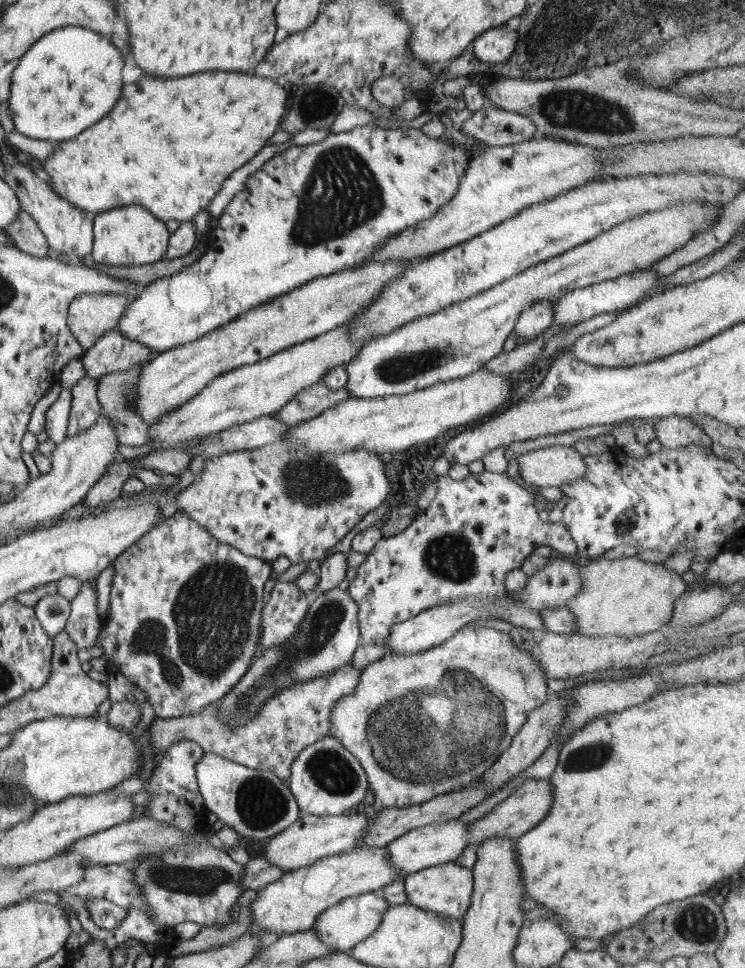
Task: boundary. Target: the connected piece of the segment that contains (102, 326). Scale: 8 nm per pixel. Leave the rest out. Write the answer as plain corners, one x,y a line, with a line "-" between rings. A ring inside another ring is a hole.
84,293
72,299
67,326
84,352
92,349
106,332
119,328
130,301
128,295
114,293

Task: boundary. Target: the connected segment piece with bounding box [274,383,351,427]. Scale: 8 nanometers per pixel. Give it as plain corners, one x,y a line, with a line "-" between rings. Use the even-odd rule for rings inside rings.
316,383
316,385
298,392
290,402
274,413
274,416
292,427
303,420
310,420
325,410
334,408
335,404
350,398
350,392
346,392
344,389
334,391
322,383

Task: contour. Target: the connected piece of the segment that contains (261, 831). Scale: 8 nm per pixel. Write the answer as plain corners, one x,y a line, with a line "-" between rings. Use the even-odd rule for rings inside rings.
205,752
196,763
195,775
204,807
216,814
225,826
234,829
238,836
252,839
274,837
302,814
288,783
272,772
254,770
223,756

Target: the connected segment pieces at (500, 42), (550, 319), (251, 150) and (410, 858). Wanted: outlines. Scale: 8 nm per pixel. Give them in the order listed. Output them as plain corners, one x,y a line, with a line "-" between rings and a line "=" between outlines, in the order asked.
504,25
483,32
474,43
474,54
482,62
502,62
510,58
517,47
518,32
=
539,300
531,308
520,313
515,331
520,338
520,345
538,337
554,323
554,306
557,300
=
200,72
192,76
182,76
182,78
142,78
134,84
124,86
124,92
116,104
116,108
104,116
102,122
94,124
80,136
76,136
70,142
60,142
56,144
55,151
46,159
42,160
44,170
52,177
51,187
68,202
81,208
90,217
98,213
118,208
118,206
128,206
139,204
147,208
156,218
165,223
168,220
178,220
181,223
191,221
200,210
206,209
210,200
216,196
222,188
222,183
226,178
230,178
232,172
248,164
264,146
280,126
281,120
288,109
288,92
284,89
284,82
274,81
264,76
254,76
254,74
240,74
240,72
=
450,820
414,828
390,842
386,850
390,864
406,876
424,868
456,861
467,846
469,846
468,822

